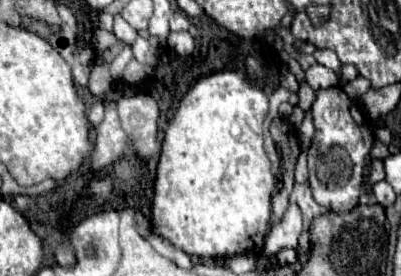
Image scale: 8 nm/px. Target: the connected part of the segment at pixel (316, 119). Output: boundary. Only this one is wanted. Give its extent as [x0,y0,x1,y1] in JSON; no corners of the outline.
[309,85,385,213]

